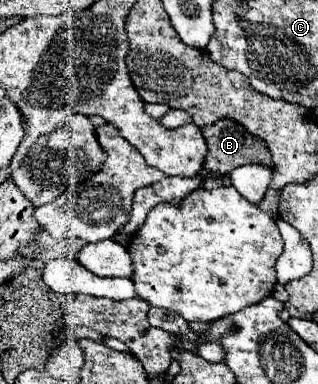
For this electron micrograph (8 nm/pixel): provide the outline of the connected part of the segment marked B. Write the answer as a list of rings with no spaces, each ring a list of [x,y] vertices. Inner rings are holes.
[[[230,118],[206,126],[202,134],[208,144],[204,166],[212,174],[226,174],[238,166],[254,164],[254,162],[272,166],[270,152],[264,140],[252,136],[242,124]]]

